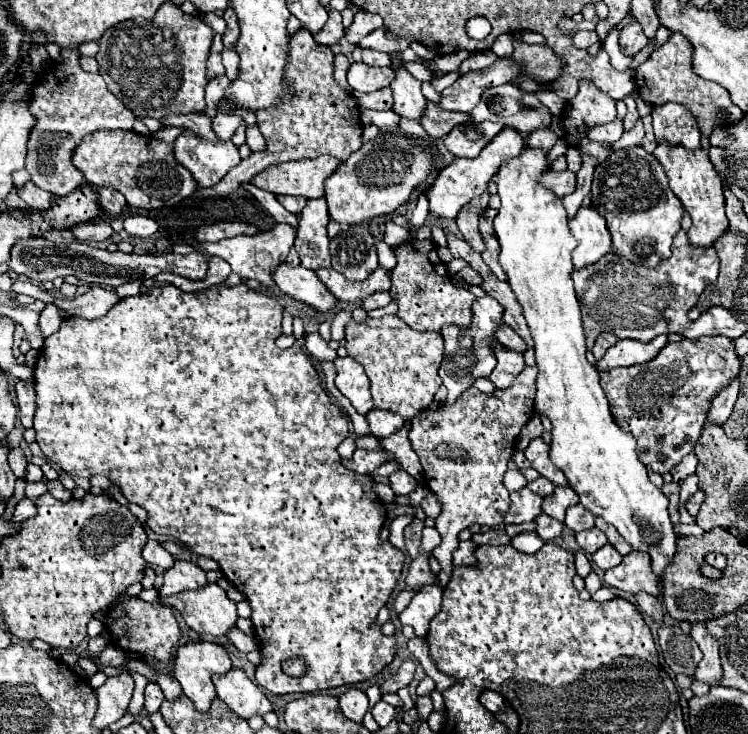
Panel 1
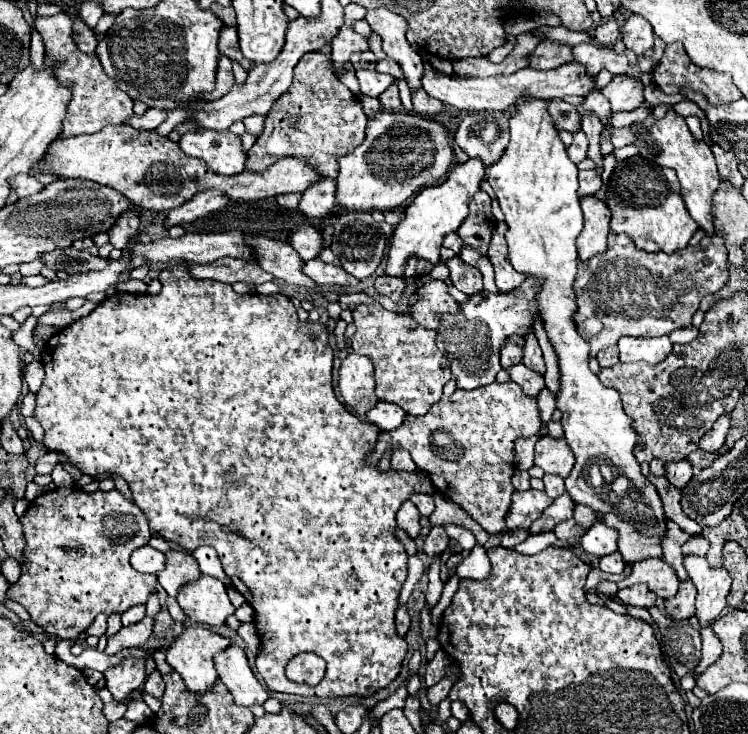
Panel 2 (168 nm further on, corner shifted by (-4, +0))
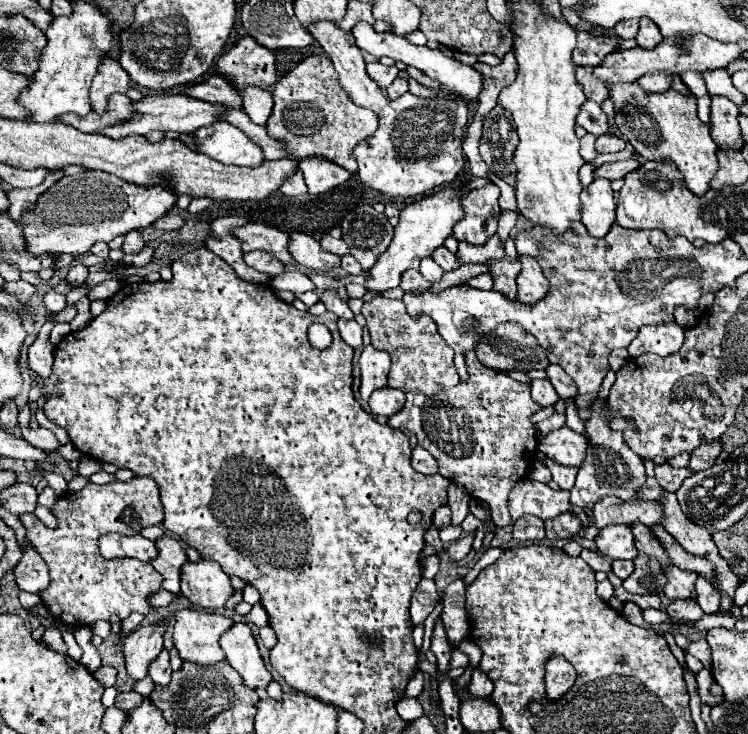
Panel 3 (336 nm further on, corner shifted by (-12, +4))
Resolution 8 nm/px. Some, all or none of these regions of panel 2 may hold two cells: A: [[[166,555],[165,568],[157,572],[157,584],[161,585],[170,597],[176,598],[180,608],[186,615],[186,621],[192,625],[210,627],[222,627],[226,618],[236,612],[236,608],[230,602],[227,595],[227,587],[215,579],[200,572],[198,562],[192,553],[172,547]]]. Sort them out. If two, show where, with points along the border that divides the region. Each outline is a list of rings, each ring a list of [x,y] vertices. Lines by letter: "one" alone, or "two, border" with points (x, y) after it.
A: two, border (202, 573), (195, 581), (187, 582), (175, 597)

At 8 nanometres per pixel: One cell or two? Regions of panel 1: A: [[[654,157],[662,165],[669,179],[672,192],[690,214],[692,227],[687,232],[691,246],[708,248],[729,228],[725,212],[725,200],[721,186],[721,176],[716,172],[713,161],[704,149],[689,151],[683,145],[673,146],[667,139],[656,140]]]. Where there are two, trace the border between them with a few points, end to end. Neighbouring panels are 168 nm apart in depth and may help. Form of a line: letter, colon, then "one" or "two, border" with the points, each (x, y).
A: one

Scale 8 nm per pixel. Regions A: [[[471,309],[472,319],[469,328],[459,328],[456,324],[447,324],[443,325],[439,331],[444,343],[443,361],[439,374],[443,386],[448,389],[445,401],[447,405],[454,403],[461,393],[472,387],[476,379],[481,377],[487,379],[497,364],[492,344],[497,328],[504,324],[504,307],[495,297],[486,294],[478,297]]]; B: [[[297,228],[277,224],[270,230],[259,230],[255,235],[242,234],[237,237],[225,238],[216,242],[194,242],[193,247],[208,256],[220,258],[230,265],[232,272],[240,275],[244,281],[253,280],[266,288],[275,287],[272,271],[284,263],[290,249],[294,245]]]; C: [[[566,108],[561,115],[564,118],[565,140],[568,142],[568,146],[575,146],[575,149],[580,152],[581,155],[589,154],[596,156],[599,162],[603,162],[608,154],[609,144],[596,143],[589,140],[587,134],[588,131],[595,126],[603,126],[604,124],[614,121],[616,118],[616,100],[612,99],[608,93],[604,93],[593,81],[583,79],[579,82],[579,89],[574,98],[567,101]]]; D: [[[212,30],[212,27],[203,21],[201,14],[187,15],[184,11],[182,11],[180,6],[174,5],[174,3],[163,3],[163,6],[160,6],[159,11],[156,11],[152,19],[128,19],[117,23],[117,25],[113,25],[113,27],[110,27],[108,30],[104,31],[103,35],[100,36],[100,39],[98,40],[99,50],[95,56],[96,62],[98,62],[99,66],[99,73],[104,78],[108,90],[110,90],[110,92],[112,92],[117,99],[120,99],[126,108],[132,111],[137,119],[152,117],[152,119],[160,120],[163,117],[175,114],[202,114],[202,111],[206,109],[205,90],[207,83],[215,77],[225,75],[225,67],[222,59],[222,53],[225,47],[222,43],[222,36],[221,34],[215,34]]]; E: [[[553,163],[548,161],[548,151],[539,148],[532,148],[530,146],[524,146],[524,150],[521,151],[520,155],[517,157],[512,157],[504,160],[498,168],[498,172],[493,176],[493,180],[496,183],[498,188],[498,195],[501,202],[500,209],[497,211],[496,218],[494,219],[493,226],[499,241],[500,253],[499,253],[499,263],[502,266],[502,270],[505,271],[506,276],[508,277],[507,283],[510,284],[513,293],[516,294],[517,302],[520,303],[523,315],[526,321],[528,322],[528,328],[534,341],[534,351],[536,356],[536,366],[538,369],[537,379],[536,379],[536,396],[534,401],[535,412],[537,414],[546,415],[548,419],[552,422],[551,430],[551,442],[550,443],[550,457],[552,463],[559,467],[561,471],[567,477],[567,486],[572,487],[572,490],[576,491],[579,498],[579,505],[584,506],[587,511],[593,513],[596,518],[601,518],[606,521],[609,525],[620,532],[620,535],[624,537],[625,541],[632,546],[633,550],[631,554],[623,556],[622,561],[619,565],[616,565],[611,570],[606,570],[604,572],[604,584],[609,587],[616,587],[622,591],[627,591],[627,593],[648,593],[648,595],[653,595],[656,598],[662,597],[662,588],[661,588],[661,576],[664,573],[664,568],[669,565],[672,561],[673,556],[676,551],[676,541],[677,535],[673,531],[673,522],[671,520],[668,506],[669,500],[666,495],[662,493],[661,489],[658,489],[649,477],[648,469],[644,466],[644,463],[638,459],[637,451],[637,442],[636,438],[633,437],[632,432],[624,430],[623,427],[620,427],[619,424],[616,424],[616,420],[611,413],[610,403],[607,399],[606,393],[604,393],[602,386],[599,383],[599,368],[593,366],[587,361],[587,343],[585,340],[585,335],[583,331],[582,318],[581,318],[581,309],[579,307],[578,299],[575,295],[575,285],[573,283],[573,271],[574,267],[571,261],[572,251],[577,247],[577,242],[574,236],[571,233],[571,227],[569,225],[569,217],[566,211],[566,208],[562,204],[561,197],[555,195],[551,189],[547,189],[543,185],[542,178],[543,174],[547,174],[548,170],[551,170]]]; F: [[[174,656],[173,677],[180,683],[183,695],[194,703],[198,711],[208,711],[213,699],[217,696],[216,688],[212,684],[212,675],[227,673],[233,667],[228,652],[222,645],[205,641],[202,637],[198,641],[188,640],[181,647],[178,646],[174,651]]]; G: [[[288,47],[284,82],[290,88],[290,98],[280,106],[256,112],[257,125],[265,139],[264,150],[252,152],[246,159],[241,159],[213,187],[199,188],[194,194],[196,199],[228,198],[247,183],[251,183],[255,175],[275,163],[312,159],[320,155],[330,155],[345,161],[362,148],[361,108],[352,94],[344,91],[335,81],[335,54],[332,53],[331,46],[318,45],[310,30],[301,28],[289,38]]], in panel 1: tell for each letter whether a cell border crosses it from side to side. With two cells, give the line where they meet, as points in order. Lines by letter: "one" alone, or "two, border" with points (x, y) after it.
A: one
B: one
C: one
D: two, border (215, 34), (206, 59), (206, 79), (208, 81)
E: two, border (633, 550), (644, 551), (650, 557), (651, 570), (659, 577)
F: one
G: one

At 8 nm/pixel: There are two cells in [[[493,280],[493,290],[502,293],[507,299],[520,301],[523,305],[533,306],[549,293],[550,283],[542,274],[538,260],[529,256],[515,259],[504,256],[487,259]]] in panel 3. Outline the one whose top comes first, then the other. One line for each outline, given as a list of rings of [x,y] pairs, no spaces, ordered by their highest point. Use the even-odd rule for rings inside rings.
[[[504,256],[497,259],[487,259],[484,263],[489,267],[489,274],[493,280],[493,290],[502,293],[507,299],[517,301],[516,278],[521,272],[520,258],[515,259]]]
[[[520,256],[521,272],[516,278],[517,301],[523,305],[533,306],[549,293],[550,283],[542,274],[538,260],[529,256]]]

